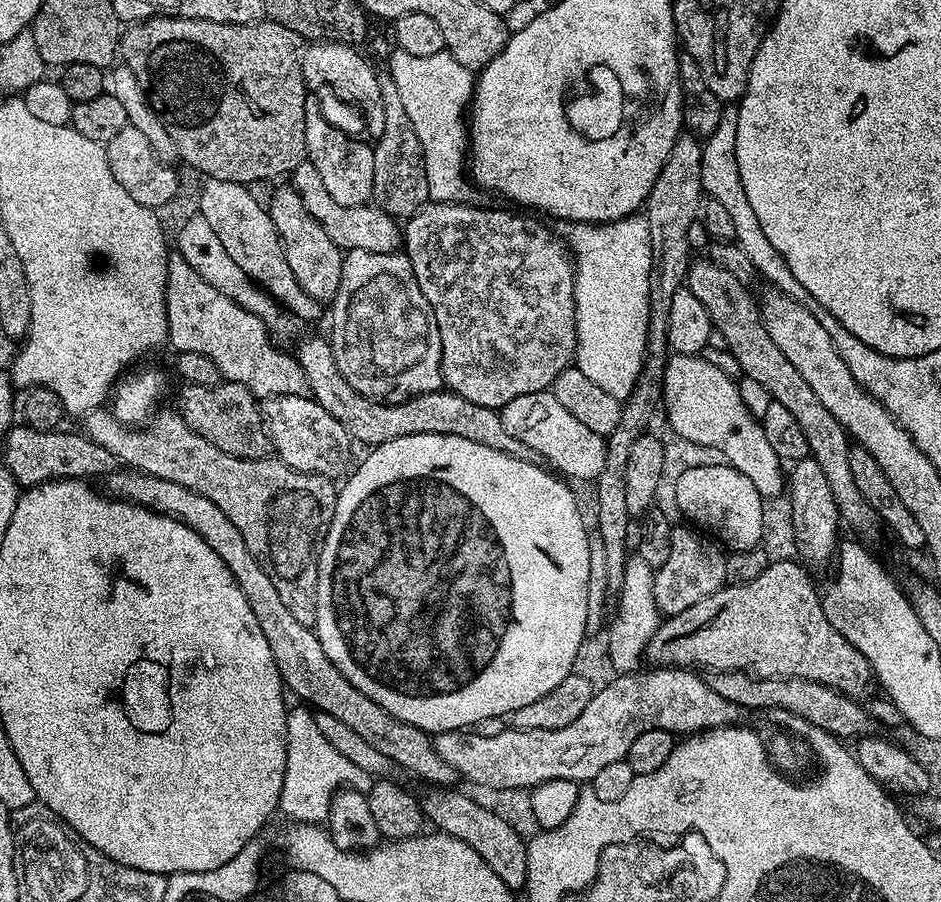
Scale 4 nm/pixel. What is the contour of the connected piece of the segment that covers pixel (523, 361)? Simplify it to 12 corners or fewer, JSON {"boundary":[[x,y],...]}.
{"boundary":[[423,204],[402,248],[444,388],[504,407],[576,359],[576,266],[528,216]]}

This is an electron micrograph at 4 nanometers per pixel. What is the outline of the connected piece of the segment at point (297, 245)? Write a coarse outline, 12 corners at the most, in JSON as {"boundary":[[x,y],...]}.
{"boundary":[[291,186],[266,200],[300,288],[331,302],[344,252]]}

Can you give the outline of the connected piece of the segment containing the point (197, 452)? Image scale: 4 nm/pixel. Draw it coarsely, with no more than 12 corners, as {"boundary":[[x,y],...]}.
{"boundary":[[175,411],[82,432],[121,465],[210,498],[286,610],[315,625],[337,485],[243,460]]}

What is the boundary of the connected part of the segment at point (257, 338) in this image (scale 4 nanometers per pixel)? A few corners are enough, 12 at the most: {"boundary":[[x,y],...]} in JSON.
{"boundary":[[168,254],[177,353],[204,354],[253,396],[311,396],[270,329]]}

